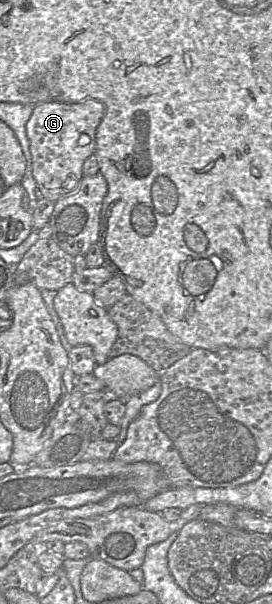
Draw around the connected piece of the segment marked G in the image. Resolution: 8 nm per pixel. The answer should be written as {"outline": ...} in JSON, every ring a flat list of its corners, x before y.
{"outline":[[96,99,34,105,25,128,32,157,32,174,46,199,55,203,78,190,83,177,83,163,94,154,96,130,104,114,105,105]]}

